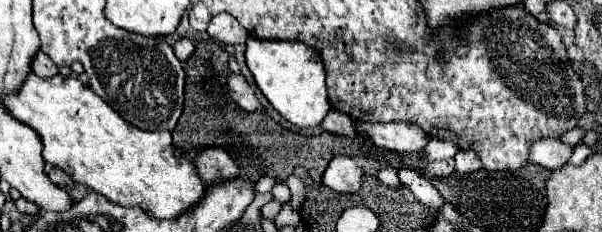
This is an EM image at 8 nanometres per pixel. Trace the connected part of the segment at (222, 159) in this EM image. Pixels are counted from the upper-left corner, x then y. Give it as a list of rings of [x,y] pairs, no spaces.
[[[218,147],[200,149],[194,163],[196,163],[198,177],[206,185],[216,183],[220,179],[232,179],[238,175],[238,167],[232,161],[232,157],[224,149],[218,149]]]

